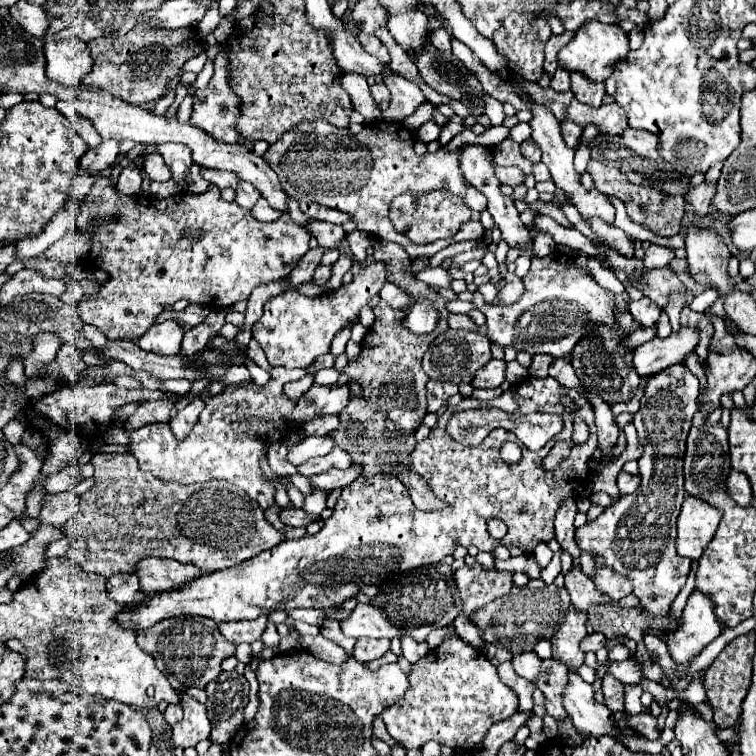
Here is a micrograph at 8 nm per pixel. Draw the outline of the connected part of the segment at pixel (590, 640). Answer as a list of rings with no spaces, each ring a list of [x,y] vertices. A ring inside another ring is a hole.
[[[593,632],[593,634],[587,634],[587,638],[583,640],[583,650],[585,652],[595,652],[595,650],[603,648],[603,644],[605,644],[605,638],[599,632]]]

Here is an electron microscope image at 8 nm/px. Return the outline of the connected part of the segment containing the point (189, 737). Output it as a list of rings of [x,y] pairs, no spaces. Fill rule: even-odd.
[[[181,692],[181,706],[185,716],[181,722],[173,726],[173,744],[181,748],[197,746],[197,742],[207,740],[211,734],[211,724],[205,714],[205,704]]]

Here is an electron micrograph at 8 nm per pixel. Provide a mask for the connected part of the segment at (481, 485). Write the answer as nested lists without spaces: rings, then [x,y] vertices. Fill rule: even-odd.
[[[533,376],[517,384],[515,390],[507,390],[499,398],[491,400],[491,406],[509,414],[555,412],[565,416],[565,426],[539,452],[527,450],[513,432],[503,428],[493,430],[487,440],[477,446],[477,450],[471,450],[463,448],[447,436],[445,424],[451,418],[451,408],[447,408],[431,434],[419,442],[411,454],[415,472],[431,484],[435,496],[447,502],[443,510],[437,510],[435,514],[417,510],[407,486],[403,486],[395,476],[359,476],[355,482],[343,488],[333,516],[325,520],[323,528],[315,536],[285,540],[279,546],[257,554],[247,562],[241,562],[239,566],[231,566],[215,574],[205,574],[203,578],[187,582],[187,586],[179,586],[179,590],[169,590],[167,594],[153,594],[151,602],[125,608],[117,616],[117,622],[135,632],[141,632],[161,620],[175,616],[205,616],[221,624],[233,620],[255,620],[261,614],[283,608],[325,610],[345,602],[347,598],[353,598],[359,592],[359,584],[379,584],[389,574],[441,562],[445,556],[453,554],[457,546],[477,546],[479,550],[491,552],[499,544],[511,544],[531,554],[531,550],[541,540],[549,542],[555,536],[553,518],[561,506],[561,500],[575,498],[591,476],[589,458],[597,448],[593,410],[577,390],[565,388],[553,378],[541,380]],[[565,394],[575,402],[575,406],[579,406],[577,414],[585,418],[591,436],[587,444],[573,444],[569,456],[563,458],[559,468],[545,470],[541,460],[559,440],[571,440],[573,434],[573,416],[565,412],[561,402]],[[509,440],[517,442],[523,450],[523,456],[517,464],[507,464],[499,454],[501,446]],[[487,518],[501,518],[507,524],[509,530],[503,540],[489,536]]]

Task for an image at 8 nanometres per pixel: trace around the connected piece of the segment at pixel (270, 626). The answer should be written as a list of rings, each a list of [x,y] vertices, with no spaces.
[[[267,622],[267,630],[263,632],[263,644],[265,646],[277,646],[279,644],[279,634],[275,630],[275,624],[273,622]]]

